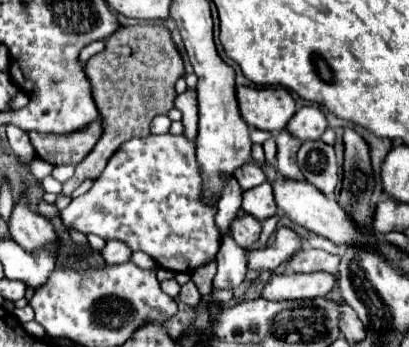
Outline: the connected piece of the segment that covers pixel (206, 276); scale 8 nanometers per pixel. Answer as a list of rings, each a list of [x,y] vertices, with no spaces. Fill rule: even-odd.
[[[210,263],[210,265],[200,267],[200,269],[190,273],[190,279],[196,283],[196,287],[198,287],[202,297],[212,293],[212,279],[214,279],[214,275],[216,275],[216,263]]]

